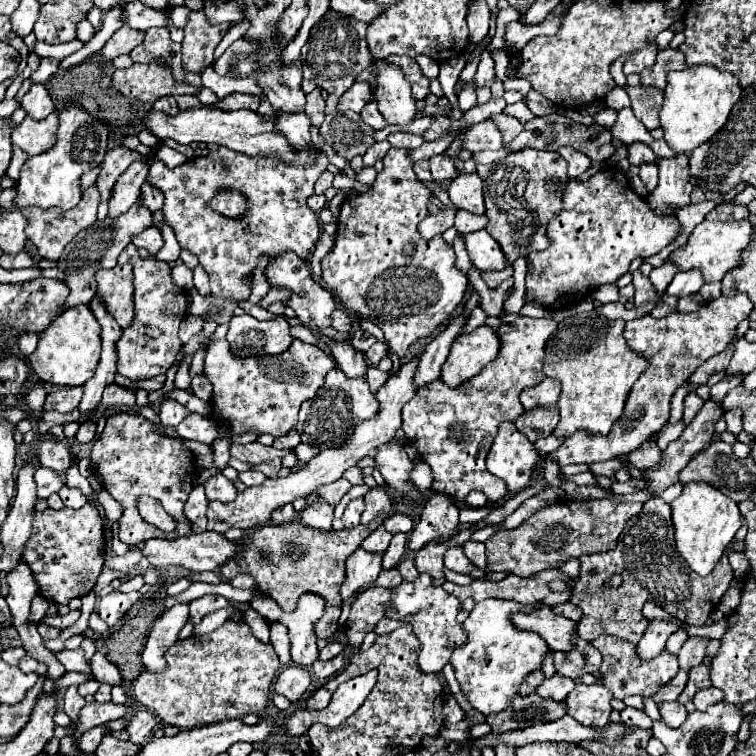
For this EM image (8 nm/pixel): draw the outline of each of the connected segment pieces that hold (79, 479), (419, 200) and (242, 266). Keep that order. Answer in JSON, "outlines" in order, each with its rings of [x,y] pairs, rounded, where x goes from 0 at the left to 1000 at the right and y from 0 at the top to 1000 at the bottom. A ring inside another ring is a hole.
{"outlines":[[[[95,608],[95,616],[93,616],[90,624],[87,624],[87,643],[90,643],[90,646],[103,646],[103,648],[108,648],[112,655],[123,652],[118,636],[103,624],[101,608]]],[[[516,196],[505,214],[508,225],[495,238],[492,251],[487,257],[463,259],[455,265],[442,328],[426,344],[426,368],[450,397],[452,407],[468,415],[471,423],[481,421],[503,431],[516,460],[532,474],[542,455],[548,455],[553,447],[569,444],[579,431],[590,429],[601,418],[603,405],[614,397],[619,368],[601,352],[601,331],[585,317],[585,312],[561,317],[550,304],[553,294],[569,283],[566,267],[574,257],[550,235],[548,212],[540,206],[540,198]]],[[[288,196],[286,201],[278,201],[275,206],[262,206],[249,212],[246,217],[235,220],[233,225],[225,225],[214,212],[204,209],[198,214],[198,230],[196,241],[206,246],[217,257],[217,291],[230,304],[238,325],[243,331],[251,331],[262,339],[267,354],[278,365],[278,389],[288,394],[312,394],[312,397],[328,397],[333,389],[333,370],[336,370],[336,354],[341,352],[347,339],[365,341],[368,336],[376,336],[378,331],[394,336],[394,341],[405,344],[410,333],[415,331],[423,310],[421,283],[413,280],[405,270],[405,265],[415,257],[415,241],[423,235],[423,230],[431,225],[434,209],[431,204],[421,204],[418,217],[413,220],[384,220],[370,214],[368,209],[352,209],[352,206],[325,206],[320,201],[310,201],[302,196]],[[288,251],[315,251],[325,259],[325,283],[320,288],[294,288],[291,283],[283,283],[283,278],[275,275],[278,265]]]]}

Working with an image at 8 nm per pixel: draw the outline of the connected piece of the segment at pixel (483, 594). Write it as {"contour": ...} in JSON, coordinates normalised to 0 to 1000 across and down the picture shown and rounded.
{"contour":[[[717,754],[714,759],[706,759],[701,765],[685,765],[680,759],[672,759],[661,770],[646,770],[646,767],[624,767],[619,775],[606,775],[601,770],[587,770],[585,778],[595,786],[601,786],[608,796],[624,791],[627,796],[638,796],[643,791],[669,791],[669,794],[685,794],[685,796],[722,796],[725,802],[735,802],[741,796],[751,796],[754,780],[735,786],[725,780],[725,770],[730,767],[749,767],[757,770],[749,759],[741,754]]]}

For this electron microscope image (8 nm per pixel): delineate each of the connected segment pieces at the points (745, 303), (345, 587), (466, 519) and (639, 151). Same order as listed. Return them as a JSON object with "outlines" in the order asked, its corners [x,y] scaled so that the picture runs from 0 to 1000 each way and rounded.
{"outlines":[[[[987,389],[974,392],[952,392],[942,399],[934,399],[934,405],[923,407],[921,413],[889,413],[886,418],[868,423],[862,418],[849,418],[841,423],[828,426],[825,447],[831,458],[857,476],[857,487],[849,492],[844,505],[836,511],[828,540],[823,553],[812,561],[810,571],[804,577],[786,577],[780,579],[772,569],[746,582],[746,587],[733,595],[733,601],[722,601],[712,608],[712,616],[706,619],[706,632],[722,619],[725,608],[735,611],[741,619],[751,614],[786,614],[807,606],[817,606],[823,601],[836,598],[844,593],[854,579],[868,574],[886,553],[886,529],[889,521],[918,495],[918,489],[931,481],[944,468],[952,468],[960,463],[966,450],[974,442],[974,431],[989,421],[995,410],[995,399]]],[[[474,725],[458,741],[458,765],[450,775],[450,786],[455,794],[466,791],[476,778],[492,772],[505,754],[505,733],[489,733]]],[[[614,672],[611,677],[608,677],[608,693],[622,693],[622,690],[632,690],[632,688],[638,688],[638,685],[643,685],[646,683],[646,672]]],[[[839,188],[839,190],[833,193],[831,212],[833,212],[836,220],[844,220],[844,222],[847,222],[847,220],[852,220],[854,214],[868,214],[870,209],[868,209],[868,204],[862,201],[860,193],[854,193],[854,190],[849,190],[849,188]]]]}

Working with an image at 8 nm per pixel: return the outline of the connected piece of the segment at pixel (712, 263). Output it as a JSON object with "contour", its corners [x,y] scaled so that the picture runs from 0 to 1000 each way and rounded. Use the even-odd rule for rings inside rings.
{"contour":[[[931,291],[923,296],[915,310],[910,312],[907,323],[886,333],[884,347],[889,347],[897,357],[926,357],[931,365],[931,373],[952,373],[960,357],[971,354],[976,349],[979,331],[989,325],[995,310],[995,296],[989,291],[981,294],[937,294]]]}

